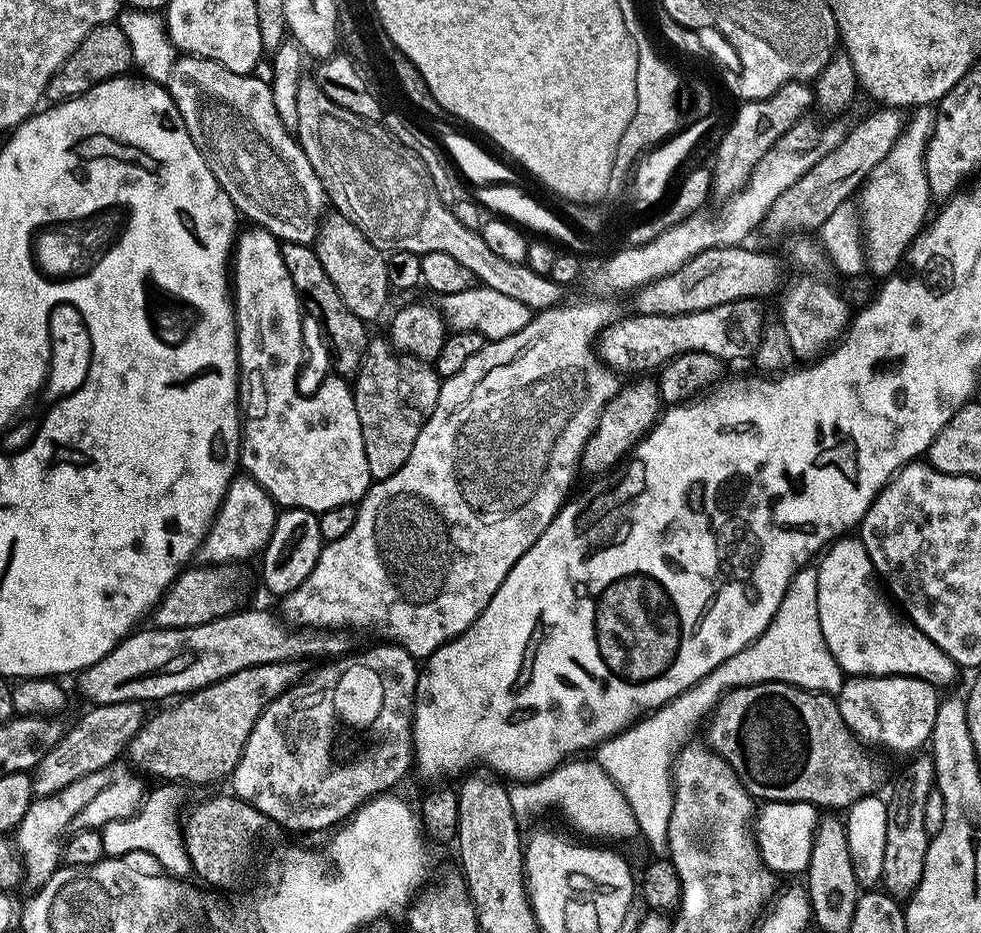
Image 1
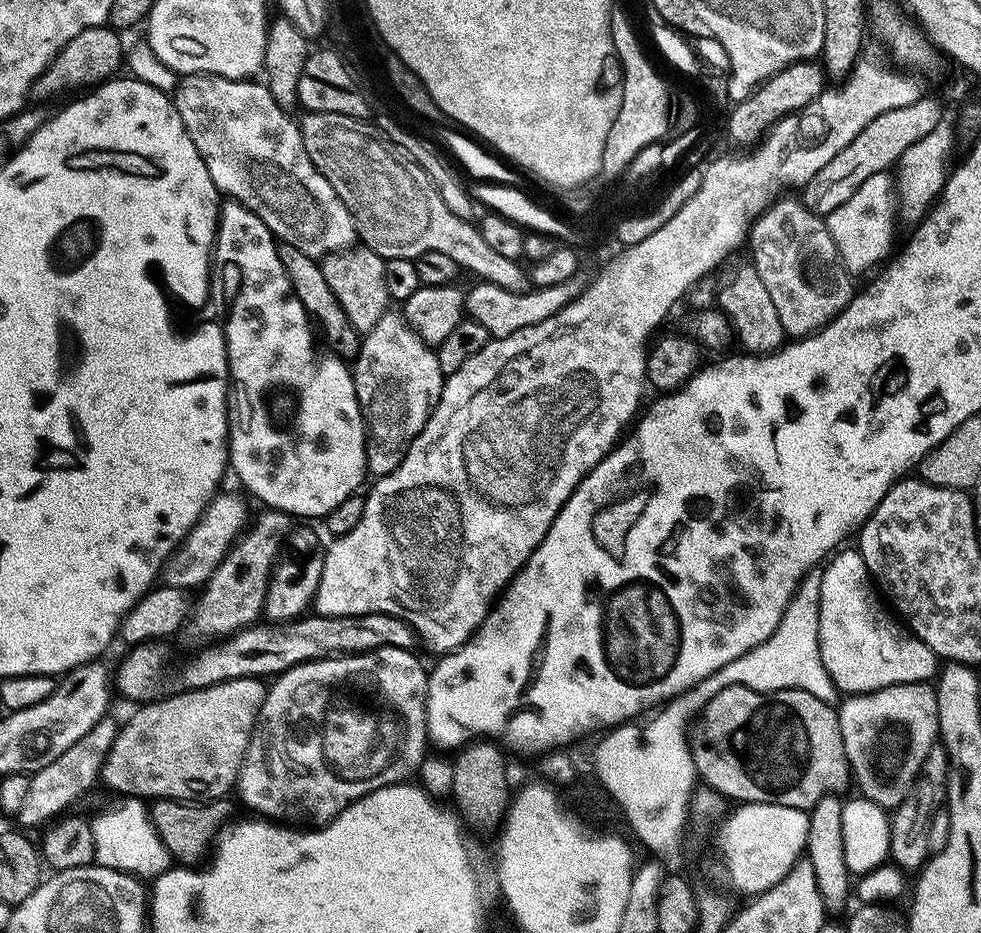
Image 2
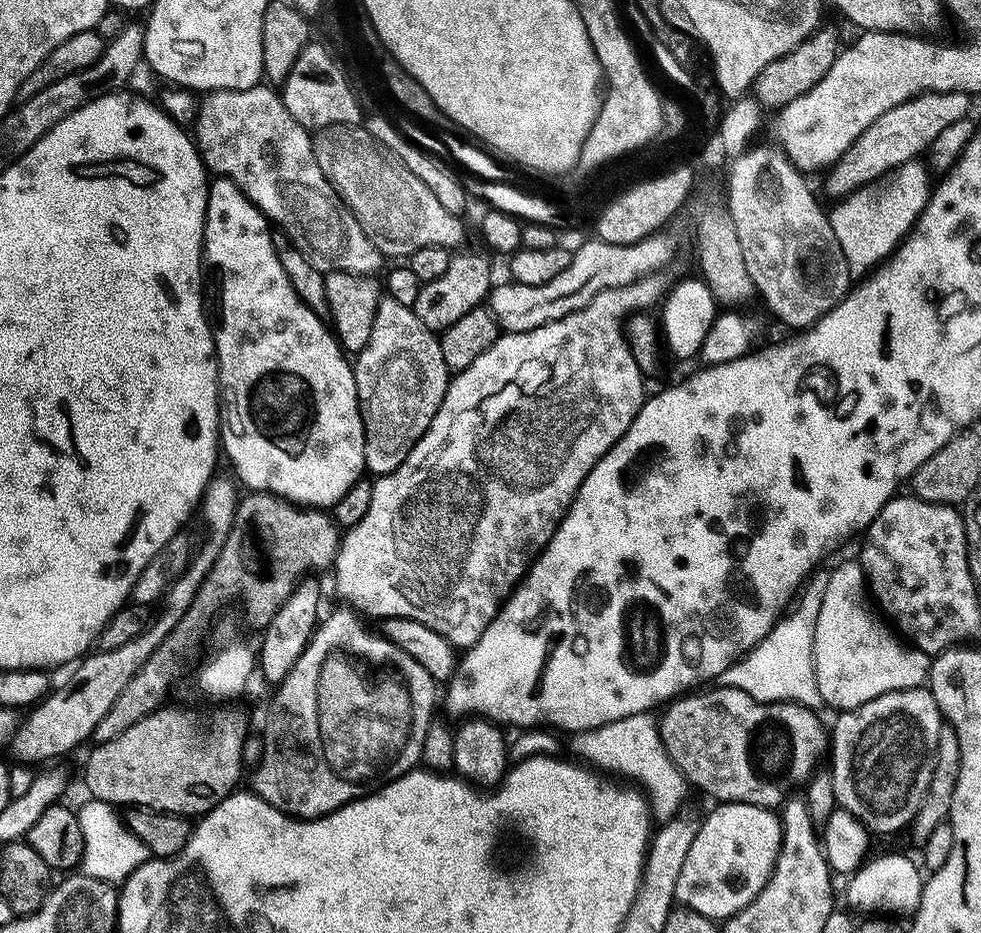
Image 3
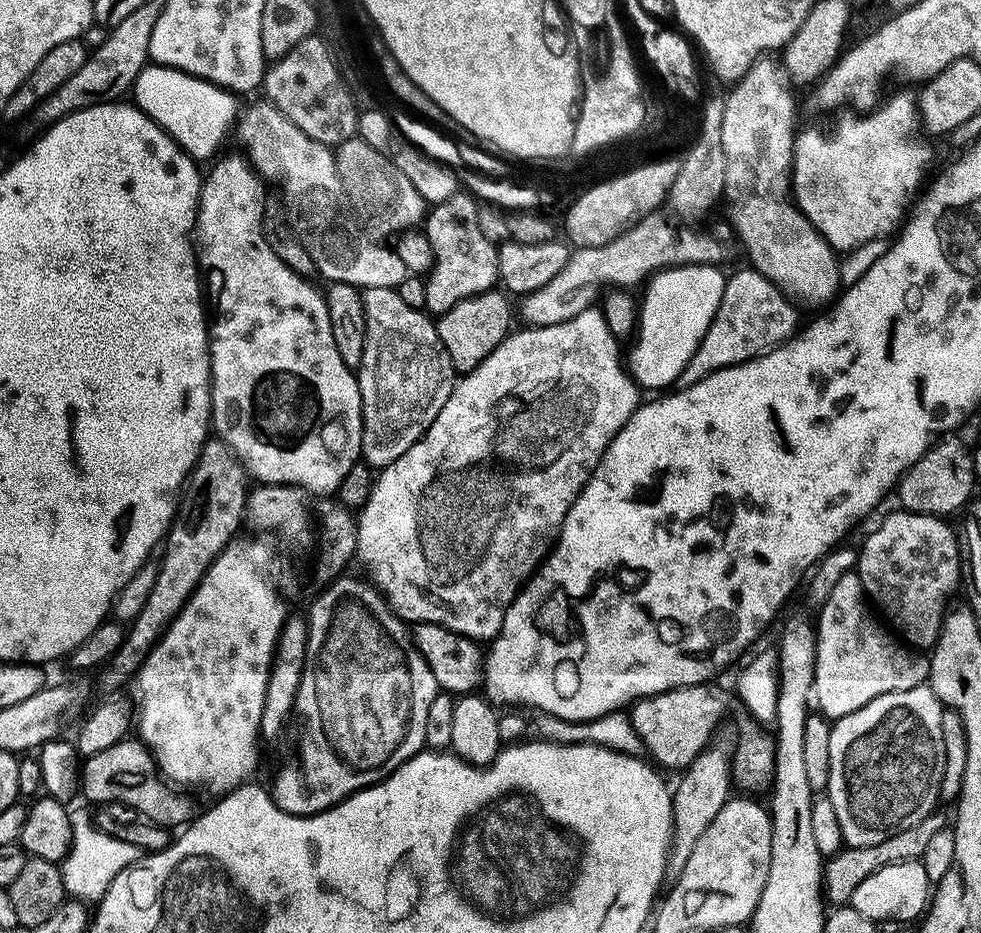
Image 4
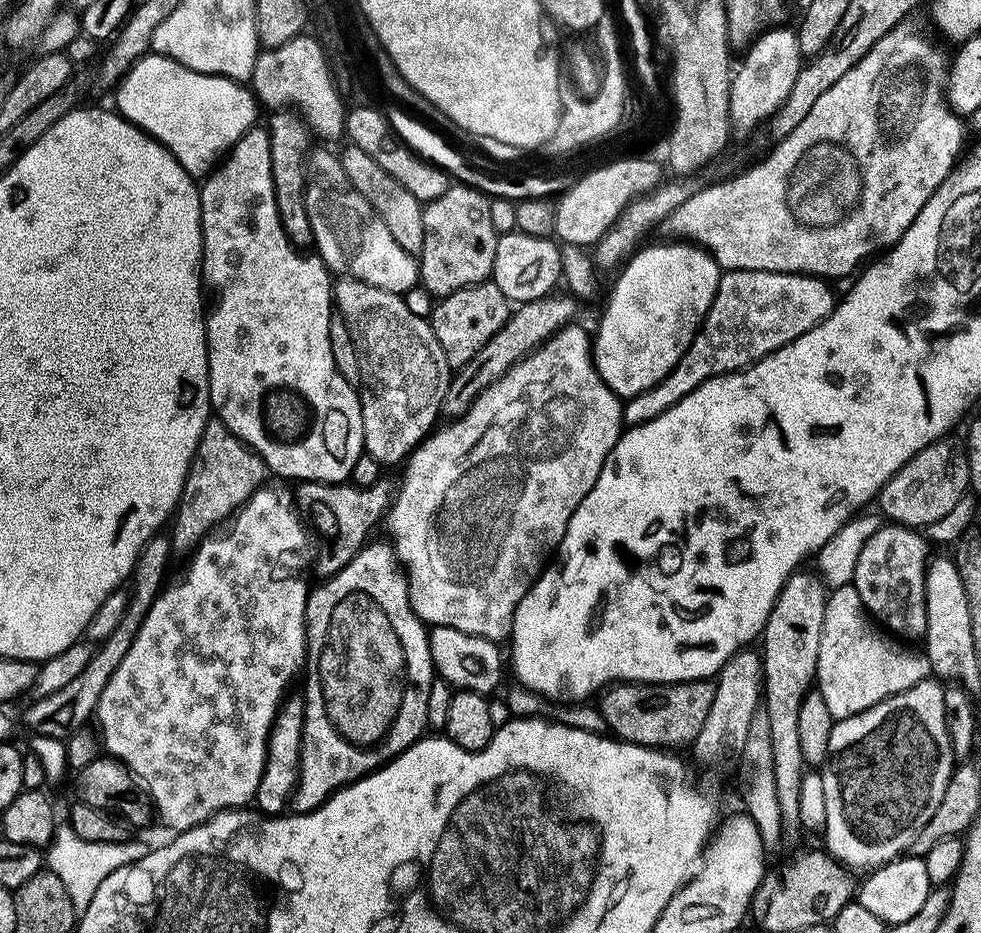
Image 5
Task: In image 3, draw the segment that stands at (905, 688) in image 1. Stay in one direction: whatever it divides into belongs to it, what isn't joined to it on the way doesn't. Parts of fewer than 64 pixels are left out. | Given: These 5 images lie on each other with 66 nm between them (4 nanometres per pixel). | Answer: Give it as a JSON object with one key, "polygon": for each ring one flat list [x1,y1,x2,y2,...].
{"polygon":[[923,686,887,693,839,718,830,732,830,775,837,805,876,836,905,831,918,814,934,776,938,734,946,727,938,702]]}

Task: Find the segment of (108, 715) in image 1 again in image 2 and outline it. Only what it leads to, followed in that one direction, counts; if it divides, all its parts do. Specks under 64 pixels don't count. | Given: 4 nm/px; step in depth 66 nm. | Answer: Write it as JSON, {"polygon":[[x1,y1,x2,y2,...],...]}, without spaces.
{"polygon":[[109,718,98,722,98,726,94,726,94,730,90,730,90,734,86,734,86,738,78,742,78,746,66,750,66,754,62,754,58,762,46,766,46,770,37,772,32,777,30,795,26,798,26,806,22,808,18,817,21,829,29,830,28,828,40,827,43,829,49,822,63,817,69,811,67,808,75,800,82,799,95,784,98,784,104,771,106,758,120,734,121,725,115,724,114,720]]}

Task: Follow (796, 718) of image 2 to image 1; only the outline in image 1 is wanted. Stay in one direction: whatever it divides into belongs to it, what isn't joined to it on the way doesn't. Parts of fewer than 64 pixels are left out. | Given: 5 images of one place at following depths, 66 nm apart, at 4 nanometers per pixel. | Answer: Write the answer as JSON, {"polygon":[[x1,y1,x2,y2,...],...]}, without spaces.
{"polygon":[[755,684,749,688,733,688,726,696,721,696,719,704,716,705,710,716,708,728,707,747,711,748,717,756,731,766,734,774,744,784,745,790,758,802,770,804,814,804,821,810,843,810,852,809,856,803,862,802,864,797,875,796,880,792,880,783,884,780,884,768,871,756,865,745,856,739,855,734,846,726,846,718,842,718,837,697,826,696,823,692,807,692,804,688,795,688,789,684]]}

